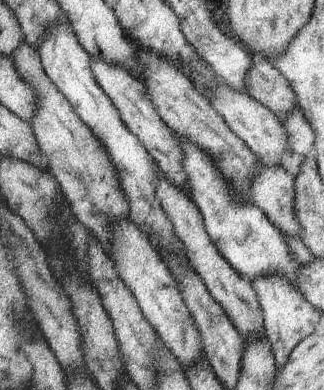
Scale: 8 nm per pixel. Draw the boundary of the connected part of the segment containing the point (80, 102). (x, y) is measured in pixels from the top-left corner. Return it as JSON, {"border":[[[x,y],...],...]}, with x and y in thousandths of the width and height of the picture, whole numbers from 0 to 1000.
{"border":[[[216,56],[164,59],[148,74],[120,133],[127,136],[127,156],[151,192],[151,203],[201,241],[216,267],[238,285],[244,303],[287,333],[290,349],[318,369],[324,385],[336,395],[343,413],[361,433],[361,446],[373,462],[373,474],[386,490],[389,508],[398,515],[398,559],[414,567],[426,585],[435,585],[460,610],[463,626],[497,651],[506,672],[512,659],[540,654],[562,669],[583,672],[583,656],[571,644],[571,626],[546,603],[534,569],[512,549],[509,533],[485,497],[491,477],[491,426],[463,395],[463,387],[448,377],[448,369],[389,323],[386,308],[373,300],[373,287],[361,272],[352,272],[349,256],[327,241],[327,233],[299,213],[299,200],[290,195],[281,174],[284,149],[262,121],[241,103],[231,77]]]}

